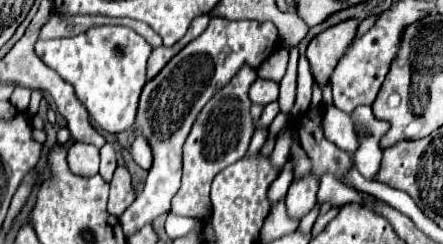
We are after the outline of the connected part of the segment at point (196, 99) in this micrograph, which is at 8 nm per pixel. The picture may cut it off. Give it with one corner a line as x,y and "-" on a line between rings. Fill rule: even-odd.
215,17
197,39
183,47
161,73
157,73
157,77
145,83
135,125
153,151
153,163
147,173
145,189
137,197
139,213
153,219
169,211
169,201
181,185
181,149
199,111
243,65
257,69
275,49
277,27
273,21
229,21

